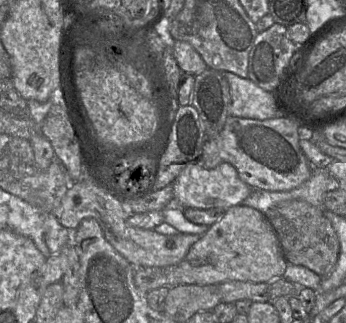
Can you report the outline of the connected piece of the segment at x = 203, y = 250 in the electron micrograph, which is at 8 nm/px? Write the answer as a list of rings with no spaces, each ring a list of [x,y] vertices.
[[[240,204],[226,210],[223,217],[210,226],[191,246],[181,262],[165,267],[136,268],[134,283],[144,292],[183,284],[220,285],[227,281],[262,283],[282,278],[286,266],[287,261],[283,255],[278,236],[266,216],[252,207]]]

